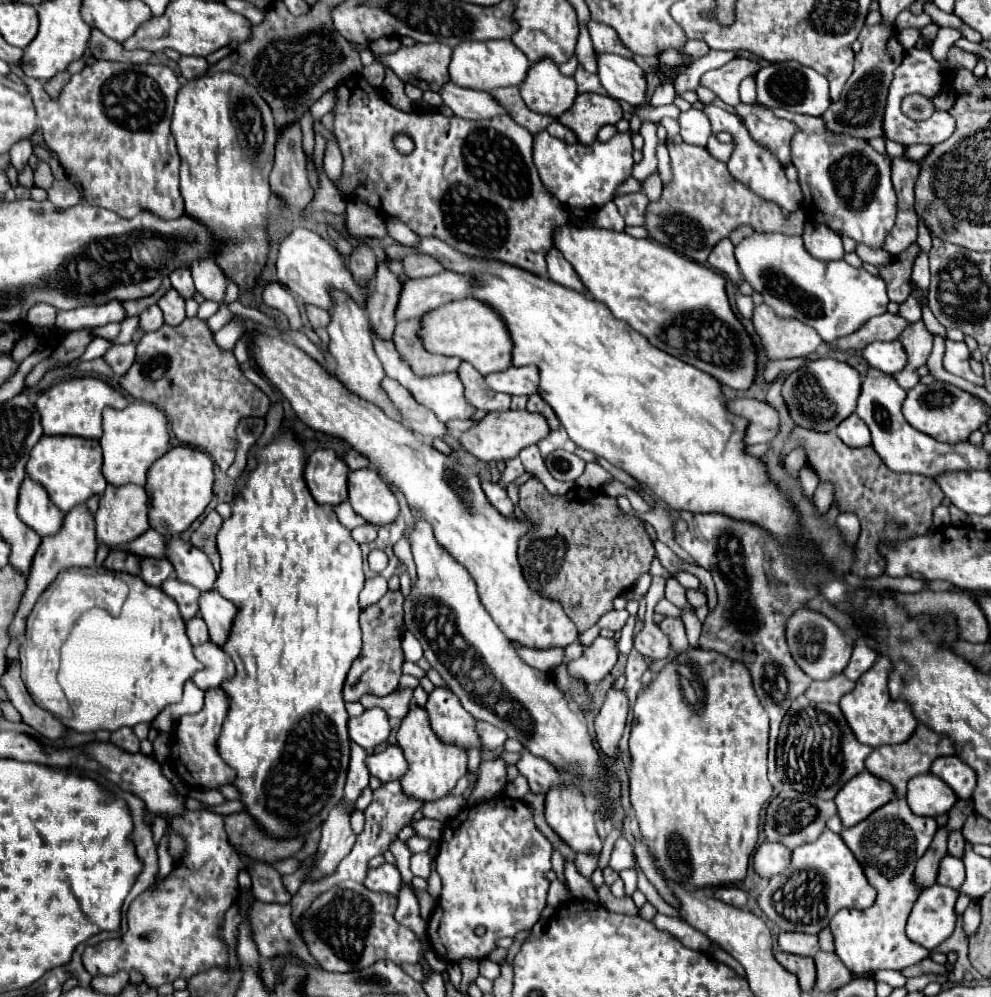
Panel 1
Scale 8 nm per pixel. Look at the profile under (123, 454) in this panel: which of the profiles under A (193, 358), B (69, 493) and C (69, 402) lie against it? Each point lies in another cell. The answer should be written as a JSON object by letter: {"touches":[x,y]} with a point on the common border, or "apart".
{"A":{"touches":[158,408]},"B":{"touches":[101,462]},"C":{"touches":[114,408]}}

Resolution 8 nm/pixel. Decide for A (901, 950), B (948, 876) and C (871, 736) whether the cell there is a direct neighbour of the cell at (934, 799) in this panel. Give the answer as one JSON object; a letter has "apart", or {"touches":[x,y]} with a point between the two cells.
{"A":{"touches":[914,812]},"B":"apart","C":"apart"}

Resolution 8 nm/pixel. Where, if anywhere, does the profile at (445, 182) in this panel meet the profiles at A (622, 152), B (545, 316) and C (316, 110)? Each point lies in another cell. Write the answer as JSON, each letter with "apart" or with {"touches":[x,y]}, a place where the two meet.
{"A":{"touches":[540,177]},"B":{"touches":[482,257]},"C":{"touches":[334,100]}}

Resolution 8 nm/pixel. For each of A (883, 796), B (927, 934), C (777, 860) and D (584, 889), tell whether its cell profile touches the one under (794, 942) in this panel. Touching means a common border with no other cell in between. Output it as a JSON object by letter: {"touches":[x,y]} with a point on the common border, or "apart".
{"A":"apart","B":"apart","C":"apart","D":"apart"}

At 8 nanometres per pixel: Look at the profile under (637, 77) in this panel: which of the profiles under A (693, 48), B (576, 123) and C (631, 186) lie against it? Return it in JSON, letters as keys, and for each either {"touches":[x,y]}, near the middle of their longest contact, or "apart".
{"A":"apart","B":{"touches":[613,98]},"C":"apart"}

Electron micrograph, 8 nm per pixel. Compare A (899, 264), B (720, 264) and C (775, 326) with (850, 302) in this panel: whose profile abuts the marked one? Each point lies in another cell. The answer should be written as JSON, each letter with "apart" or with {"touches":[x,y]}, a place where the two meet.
{"A":{"touches":[885,287]},"B":{"touches":[737,264]},"C":{"touches":[796,320]}}

